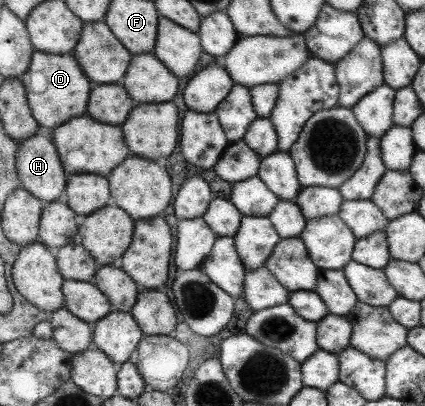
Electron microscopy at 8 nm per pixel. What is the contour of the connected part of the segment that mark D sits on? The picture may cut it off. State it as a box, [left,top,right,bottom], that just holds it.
[20,51,89,130]

